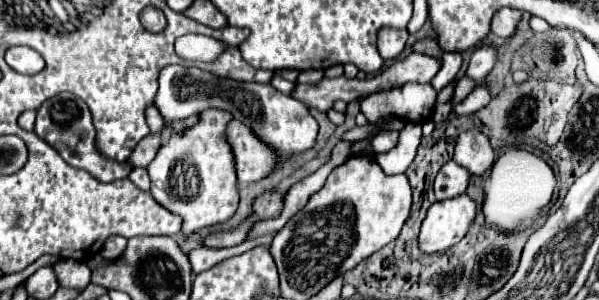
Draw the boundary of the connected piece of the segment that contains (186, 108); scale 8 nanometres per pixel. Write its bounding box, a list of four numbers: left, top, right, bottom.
[129,64,319,168]

